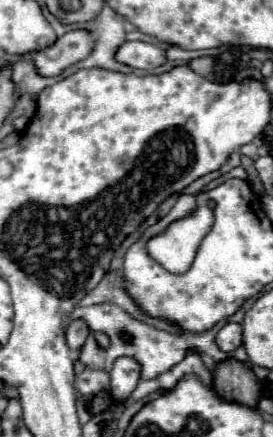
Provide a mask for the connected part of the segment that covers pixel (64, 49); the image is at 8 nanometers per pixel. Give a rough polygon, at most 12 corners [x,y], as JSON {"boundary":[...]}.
{"boundary":[[74,29],[34,55],[52,77],[92,53],[90,31]]}

